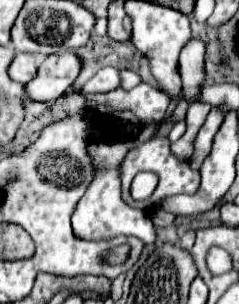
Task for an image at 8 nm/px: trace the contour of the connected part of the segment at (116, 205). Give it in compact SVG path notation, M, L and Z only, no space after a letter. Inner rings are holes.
M149 123L143 125L139 135L131 141L113 141L113 139L97 139L87 147L87 155L91 157L93 163L93 181L89 183L85 195L79 199L79 203L75 205L75 211L71 215L71 227L73 233L79 239L87 239L87 241L97 241L97 239L113 239L117 235L131 235L141 239L143 243L155 243L155 227L151 223L149 211L141 211L135 209L131 205L127 205L121 197L121 161L127 155L127 151L131 151L135 147L135 143L145 143L147 139L153 137L155 131L161 129L163 123Z

